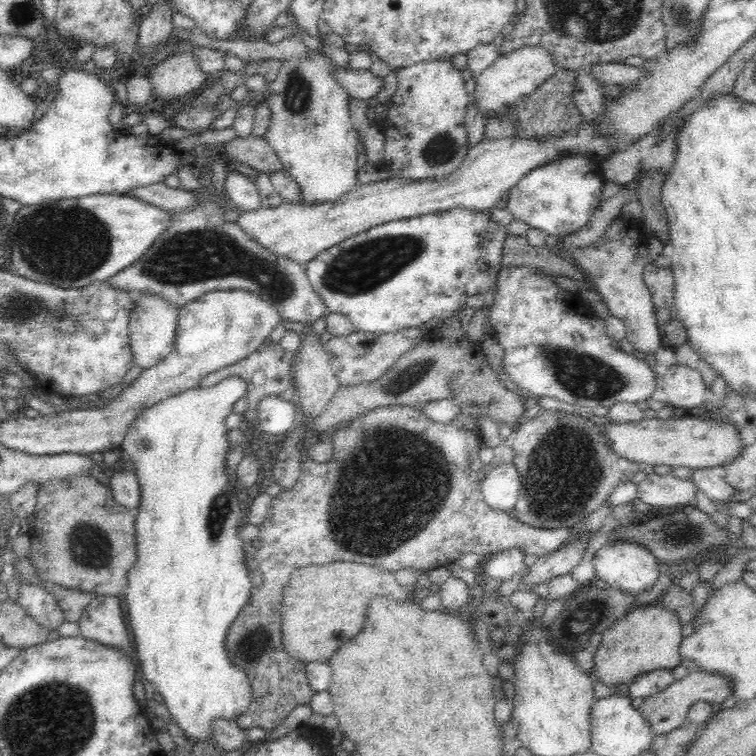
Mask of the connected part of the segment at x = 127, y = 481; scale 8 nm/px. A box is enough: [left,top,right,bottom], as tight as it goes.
[107,469,140,511]

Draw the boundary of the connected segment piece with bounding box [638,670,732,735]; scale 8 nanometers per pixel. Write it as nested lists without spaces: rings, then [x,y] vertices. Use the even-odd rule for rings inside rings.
[[[690,670],[690,674],[681,680],[675,680],[669,688],[658,692],[656,695],[644,699],[639,707],[642,717],[649,723],[654,735],[668,734],[679,728],[686,720],[688,710],[699,701],[708,703],[722,703],[726,698],[732,696],[732,681],[724,675],[704,671]]]

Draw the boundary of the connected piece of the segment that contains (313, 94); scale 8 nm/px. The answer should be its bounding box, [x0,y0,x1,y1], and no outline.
[265,50,358,205]

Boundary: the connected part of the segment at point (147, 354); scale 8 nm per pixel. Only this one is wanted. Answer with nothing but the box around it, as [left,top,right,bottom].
[128,292,180,370]

